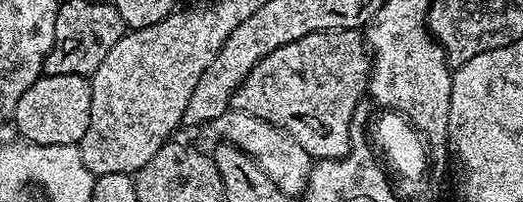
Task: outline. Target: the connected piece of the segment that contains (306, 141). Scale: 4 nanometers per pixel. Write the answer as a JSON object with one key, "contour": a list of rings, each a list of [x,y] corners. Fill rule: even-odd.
{"contour":[[[360,30],[307,33],[307,37],[299,37],[299,41],[291,41],[260,59],[237,88],[231,103],[234,108],[267,121],[290,135],[314,160],[324,159],[327,155],[325,115],[352,116],[353,110],[362,106],[366,98],[370,70],[371,56]]]}

